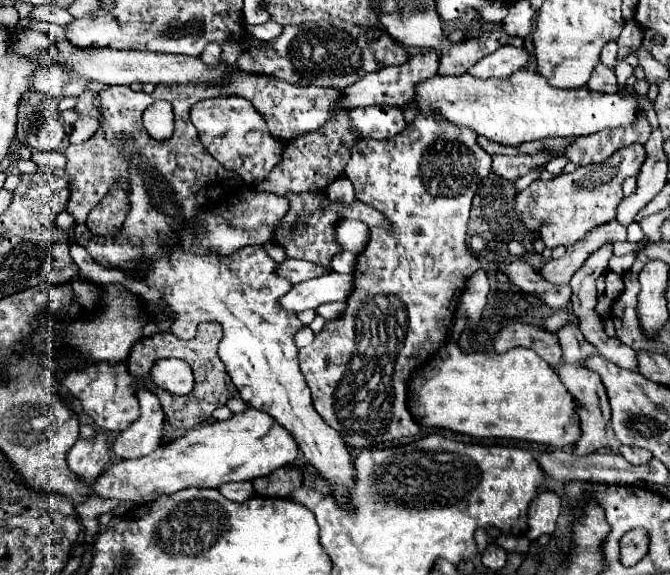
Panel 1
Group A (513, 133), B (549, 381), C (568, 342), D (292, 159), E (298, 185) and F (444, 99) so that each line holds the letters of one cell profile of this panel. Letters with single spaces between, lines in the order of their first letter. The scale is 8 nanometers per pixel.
A F
B
C
D E

